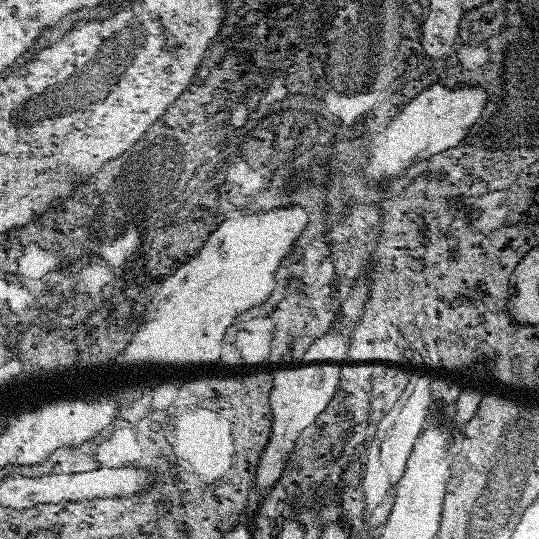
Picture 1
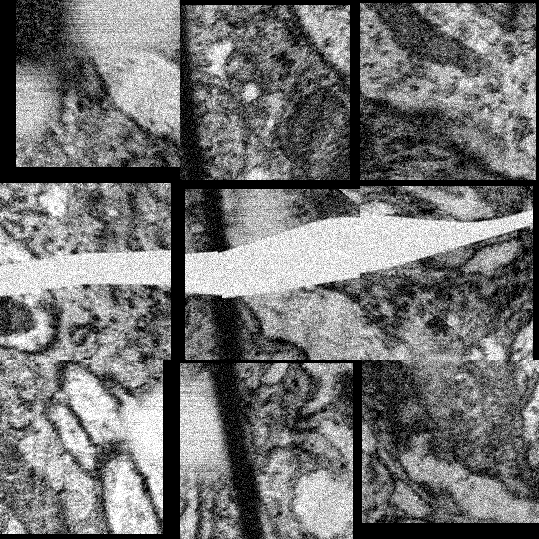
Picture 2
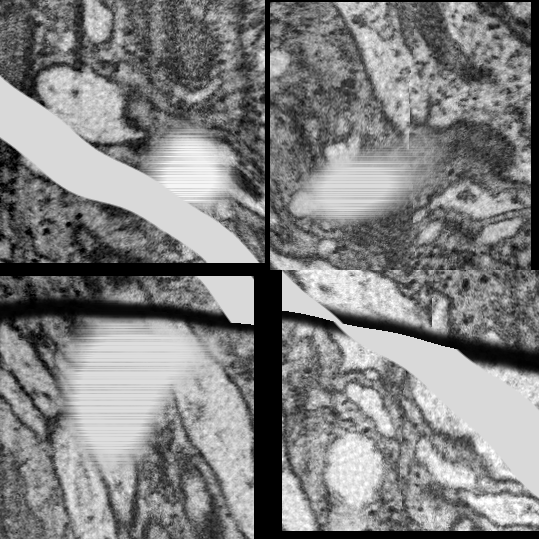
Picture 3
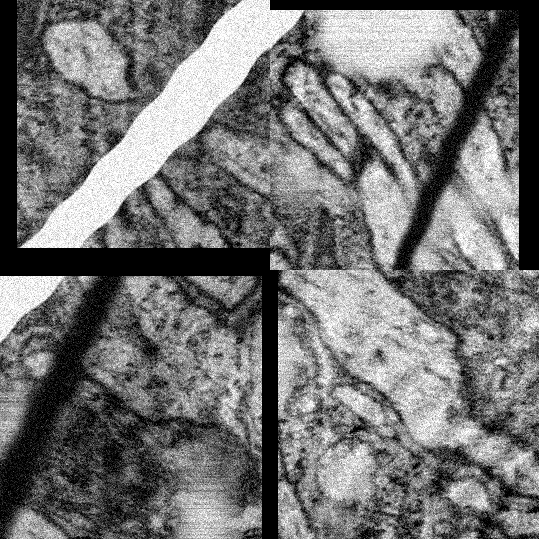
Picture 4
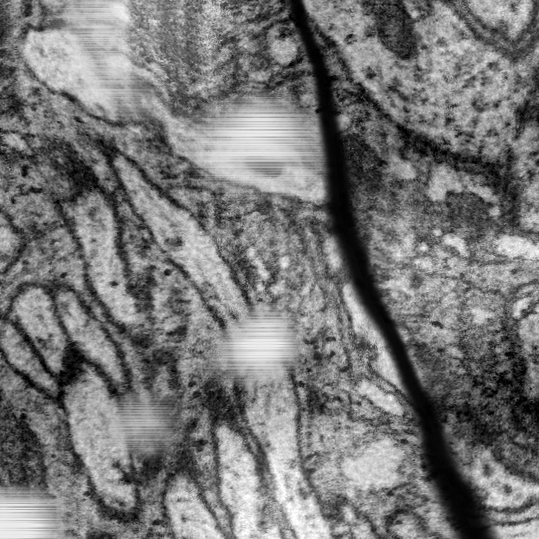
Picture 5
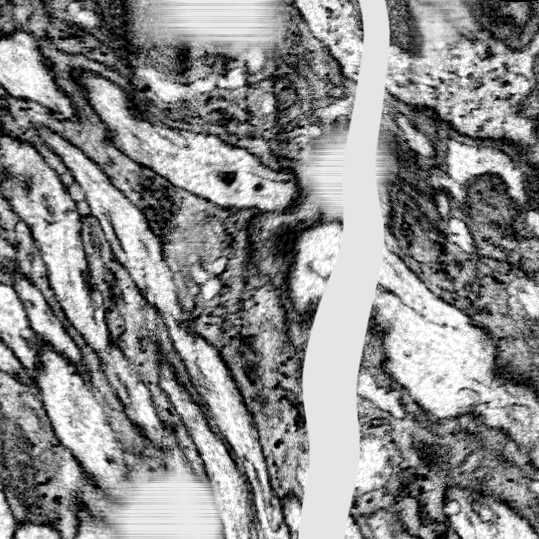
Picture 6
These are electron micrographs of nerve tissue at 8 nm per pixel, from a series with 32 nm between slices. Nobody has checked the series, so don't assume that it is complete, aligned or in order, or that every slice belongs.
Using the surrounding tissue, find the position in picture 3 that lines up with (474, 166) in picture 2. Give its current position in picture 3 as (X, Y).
(481, 176)

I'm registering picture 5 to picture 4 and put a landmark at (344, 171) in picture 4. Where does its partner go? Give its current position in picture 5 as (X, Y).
(56, 396)

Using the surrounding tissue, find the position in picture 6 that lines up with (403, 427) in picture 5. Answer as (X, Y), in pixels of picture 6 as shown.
(396, 428)

